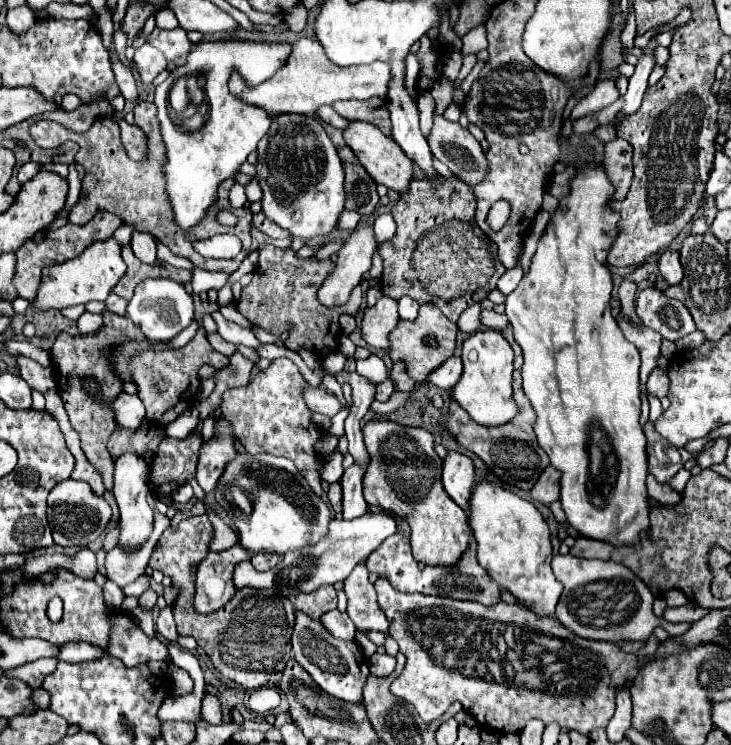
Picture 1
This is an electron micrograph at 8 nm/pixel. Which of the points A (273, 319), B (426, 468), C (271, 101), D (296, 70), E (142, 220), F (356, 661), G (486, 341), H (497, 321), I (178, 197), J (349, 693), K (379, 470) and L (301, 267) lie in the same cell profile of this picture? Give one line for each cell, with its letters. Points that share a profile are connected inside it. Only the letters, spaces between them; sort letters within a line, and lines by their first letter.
A L
B K
C D
E
F J
G
H
I

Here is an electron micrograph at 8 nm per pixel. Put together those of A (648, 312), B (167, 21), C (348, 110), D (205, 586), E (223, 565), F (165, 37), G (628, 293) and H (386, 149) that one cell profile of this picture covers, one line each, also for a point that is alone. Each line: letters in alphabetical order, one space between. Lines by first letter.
A
B
C
D E
F
G
H

